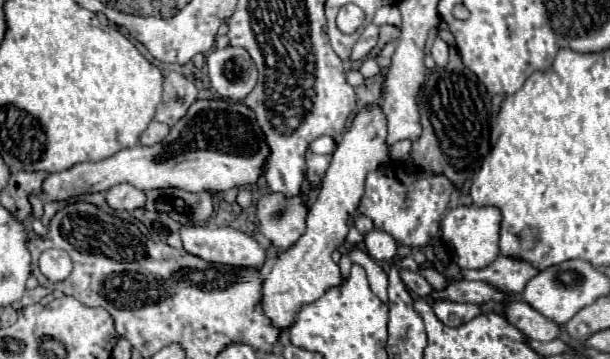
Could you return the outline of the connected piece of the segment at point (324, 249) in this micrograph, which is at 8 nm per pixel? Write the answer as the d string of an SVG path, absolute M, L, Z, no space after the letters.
M379 105L367 107L353 117L351 129L343 135L343 141L337 145L333 153L331 165L325 173L321 191L317 201L311 205L307 215L307 231L297 241L297 245L283 251L273 269L267 273L263 283L263 311L273 321L273 325L285 331L291 323L295 313L319 299L329 287L341 285L345 279L341 277L339 265L333 263L331 253L337 249L339 243L345 241L351 223L357 219L357 207L365 193L365 177L367 173L375 171L377 167L389 161L389 147L385 145L385 115L381 113Z

